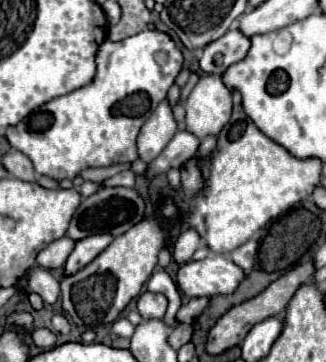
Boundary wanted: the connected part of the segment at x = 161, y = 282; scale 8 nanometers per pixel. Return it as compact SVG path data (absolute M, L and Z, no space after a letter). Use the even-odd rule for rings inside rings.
M157 269L157 271L151 275L151 279L147 281L147 289L149 289L149 291L163 293L163 295L167 297L168 307L163 320L169 327L177 327L178 323L175 317L182 305L182 301L181 297L179 297L179 291L177 291L177 285L175 285L174 280L169 277L163 269Z

